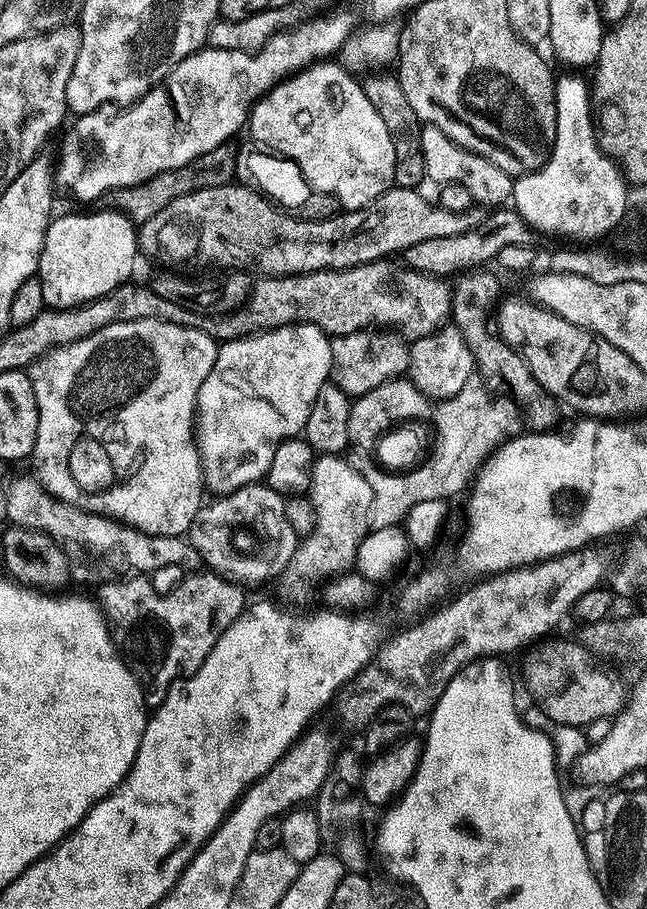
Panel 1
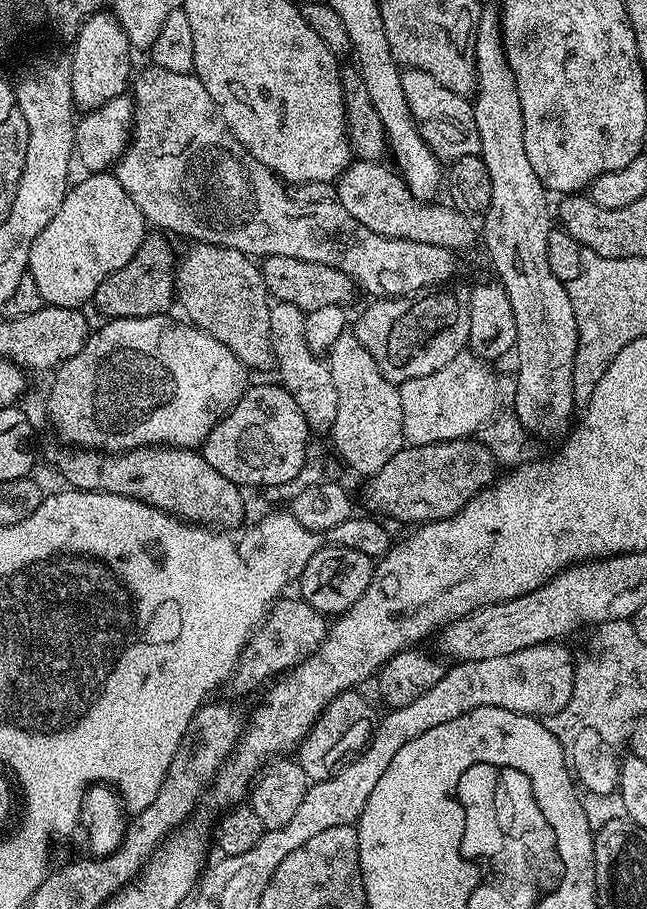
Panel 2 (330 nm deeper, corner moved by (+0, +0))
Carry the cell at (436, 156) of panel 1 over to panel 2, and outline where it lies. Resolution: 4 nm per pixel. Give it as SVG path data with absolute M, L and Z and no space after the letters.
M404 68L400 73L400 81L414 126L437 160L451 162L480 155L478 126L474 122L473 101L469 97L454 94L454 90L446 90L446 86L442 86L442 82L438 82L438 78L433 78L426 70Z

